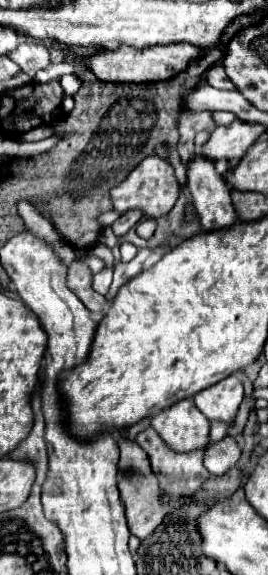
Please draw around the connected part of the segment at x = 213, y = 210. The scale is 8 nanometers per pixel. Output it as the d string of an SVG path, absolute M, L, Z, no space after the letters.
M193 155L187 163L187 189L193 197L193 207L201 219L201 225L205 231L209 229L219 229L225 225L235 223L235 209L231 205L231 195L227 189L227 183L223 175L217 173L215 163L203 155Z

